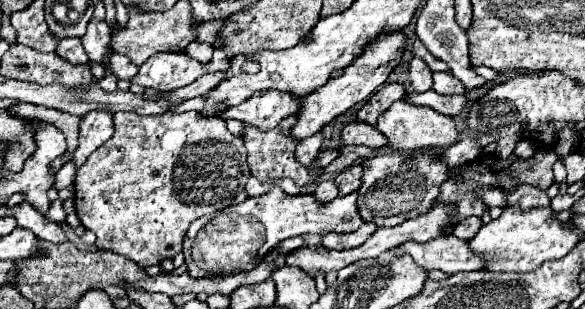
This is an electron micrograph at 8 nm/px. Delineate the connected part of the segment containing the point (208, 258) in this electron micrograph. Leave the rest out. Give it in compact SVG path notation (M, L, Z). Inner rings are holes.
M274 186L268 194L262 194L256 198L246 198L242 204L232 204L212 216L202 216L190 224L190 228L184 236L184 258L186 258L186 266L190 270L190 276L192 278L214 278L214 276L228 276L228 274L252 270L282 240L292 238L292 236L302 236L306 232L318 234L318 236L328 234L328 232L354 232L364 224L364 220L358 214L358 208L356 208L356 198L358 198L358 194L352 192L344 198L336 198L334 202L322 206L322 204L316 204L316 200L310 194L290 196L290 194L284 194L278 186Z

